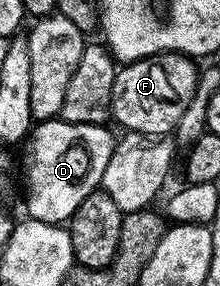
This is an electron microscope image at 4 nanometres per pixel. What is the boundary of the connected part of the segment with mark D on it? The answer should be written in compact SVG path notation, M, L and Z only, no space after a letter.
M57 116L40 120L33 125L24 150L24 202L28 205L27 217L43 222L64 224L72 217L72 213L94 192L104 181L106 164L110 164L110 156L114 152L117 139L112 138L107 125L95 126L89 122L65 122Z

